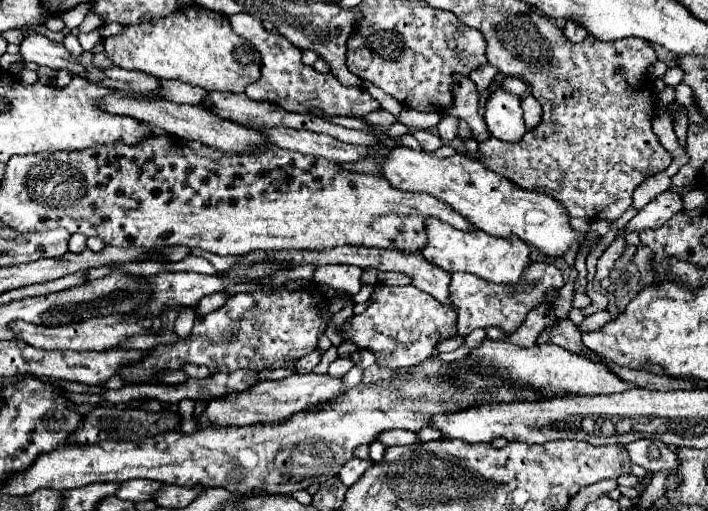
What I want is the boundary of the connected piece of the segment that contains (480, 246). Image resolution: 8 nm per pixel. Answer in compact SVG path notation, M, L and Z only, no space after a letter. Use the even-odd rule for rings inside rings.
M437 218L427 220L427 236L429 242L421 252L423 258L449 274L469 272L493 284L519 284L523 280L523 272L531 264L529 258L531 248L519 238L505 240L505 238L493 238L485 232L461 232Z

